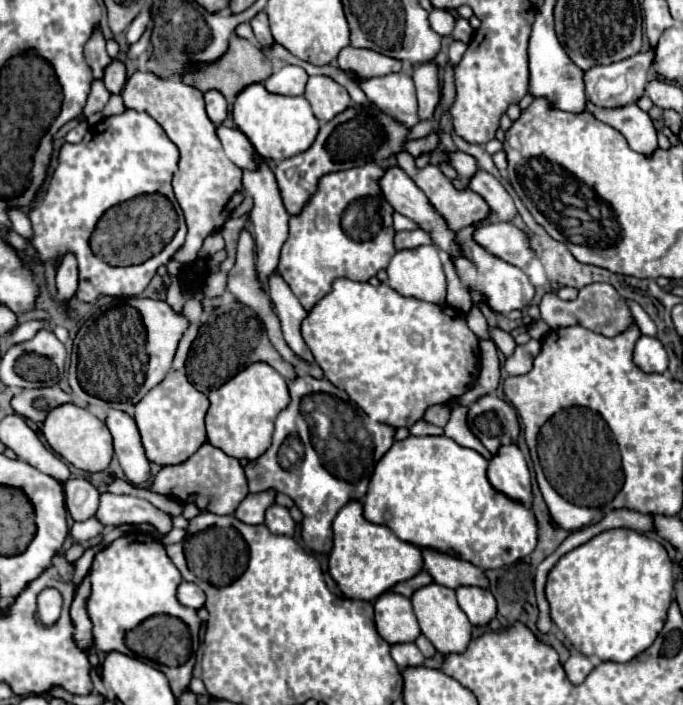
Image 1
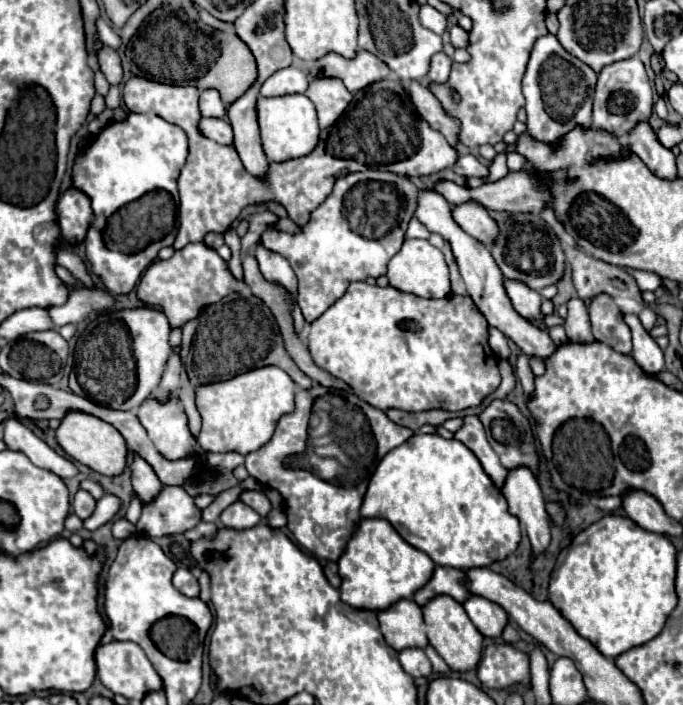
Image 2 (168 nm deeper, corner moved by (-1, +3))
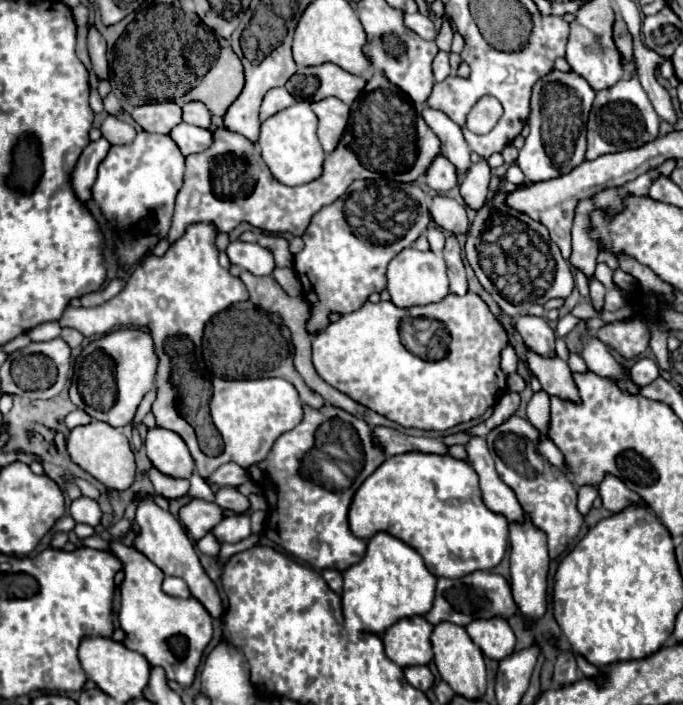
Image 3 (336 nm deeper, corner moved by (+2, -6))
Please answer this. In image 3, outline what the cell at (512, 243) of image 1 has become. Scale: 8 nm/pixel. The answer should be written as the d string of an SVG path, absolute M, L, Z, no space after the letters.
M435 196L431 200L429 212L435 224L451 234L465 234L469 230L469 220L465 208L447 196Z

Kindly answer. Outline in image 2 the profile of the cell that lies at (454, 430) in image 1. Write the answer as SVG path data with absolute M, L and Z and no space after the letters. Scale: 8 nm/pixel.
M466 415L462 427L454 433L454 437L456 437L458 441L462 441L462 443L480 459L484 471L486 471L486 473L492 477L492 481L500 487L500 483L504 483L504 475L506 475L508 471L506 471L506 467L500 465L498 455L496 455L494 449L490 447L480 419L478 419L476 415Z

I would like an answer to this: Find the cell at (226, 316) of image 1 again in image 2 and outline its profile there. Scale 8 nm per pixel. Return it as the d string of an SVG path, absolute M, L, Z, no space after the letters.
M234 291L222 301L206 307L190 345L190 369L186 369L188 379L194 387L226 381L254 367L266 367L266 365L280 367L302 389L308 389L312 385L312 379L308 379L308 375L304 375L296 367L296 363L292 363L290 355L282 345L278 325L268 307L260 299L256 299L248 291Z

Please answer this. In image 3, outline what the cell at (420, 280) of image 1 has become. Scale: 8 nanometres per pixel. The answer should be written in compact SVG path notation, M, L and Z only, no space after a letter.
M417 248L401 250L387 268L387 290L391 294L391 302L399 308L411 306L425 306L441 302L449 294L449 280L447 280L447 264L441 254L435 252L421 252Z

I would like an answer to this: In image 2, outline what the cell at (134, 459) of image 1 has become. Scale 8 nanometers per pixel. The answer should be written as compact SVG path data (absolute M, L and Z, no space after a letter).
M132 451L132 463L130 463L130 471L132 471L132 487L138 493L140 501L152 501L154 495L160 493L162 483L158 479L158 475L152 471L152 465L148 461L144 461L138 453Z

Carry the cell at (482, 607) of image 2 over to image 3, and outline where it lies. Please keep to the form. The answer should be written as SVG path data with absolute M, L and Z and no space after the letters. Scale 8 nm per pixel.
M505 618L473 620L473 624L469 624L465 630L491 660L503 660L515 650L515 634Z

